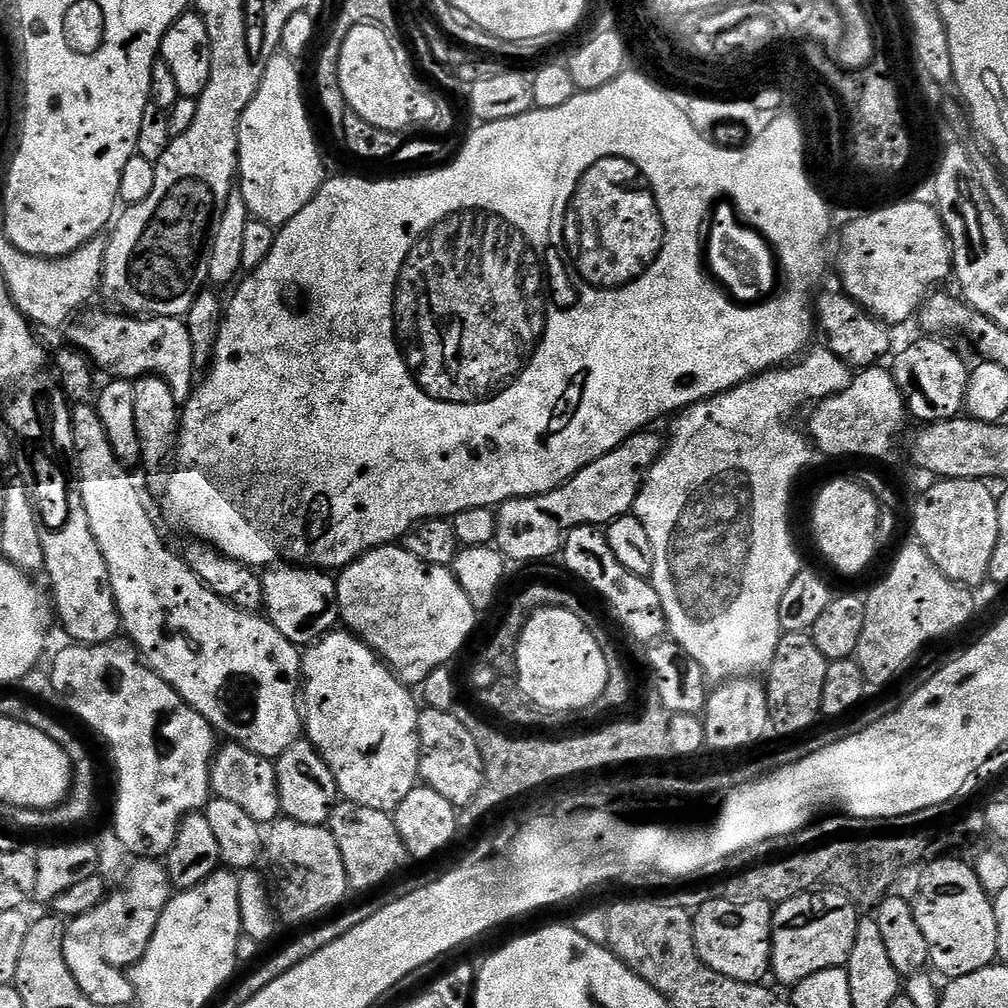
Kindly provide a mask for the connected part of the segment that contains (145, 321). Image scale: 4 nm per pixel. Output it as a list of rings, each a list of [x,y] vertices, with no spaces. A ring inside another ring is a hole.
[[[100,308],[94,309],[93,312],[88,311],[81,311],[66,328],[68,340],[72,343],[69,345],[75,351],[83,352],[97,369],[112,368],[111,375],[122,380],[135,382],[141,376],[149,374],[160,376],[174,390],[174,398],[177,404],[182,406],[188,401],[194,387],[192,374],[194,375],[197,371],[196,345],[194,343],[193,333],[190,331],[189,325],[188,328],[184,325],[185,321],[183,319],[174,316],[150,316],[141,318],[135,314],[125,314],[120,310],[103,312]]]

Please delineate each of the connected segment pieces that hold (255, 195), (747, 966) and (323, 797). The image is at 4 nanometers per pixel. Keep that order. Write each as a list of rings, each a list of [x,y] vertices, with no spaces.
[[[277,54],[266,66],[258,94],[246,106],[240,123],[238,190],[246,198],[249,217],[282,226],[318,194],[324,184],[324,160],[316,145],[316,132],[308,121],[304,88],[293,57]]]
[[[725,898],[711,900],[695,909],[692,929],[698,954],[712,970],[726,978],[734,978],[738,982],[755,984],[769,975],[772,966],[772,913],[773,905],[767,900],[751,898]]]
[[[301,738],[274,760],[277,776],[277,790],[280,795],[280,811],[289,820],[303,824],[327,825],[332,809],[338,803],[336,779],[326,766],[322,754],[307,738]]]

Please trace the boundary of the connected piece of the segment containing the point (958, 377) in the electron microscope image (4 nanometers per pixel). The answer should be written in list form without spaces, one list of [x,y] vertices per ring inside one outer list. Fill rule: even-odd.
[[[921,338],[916,340],[909,348],[904,348],[900,353],[895,353],[896,361],[890,364],[892,377],[896,385],[900,387],[900,393],[904,396],[905,405],[913,417],[920,422],[935,422],[938,420],[955,420],[965,411],[964,399],[966,398],[966,386],[968,385],[969,365],[964,365],[964,360],[940,338]]]

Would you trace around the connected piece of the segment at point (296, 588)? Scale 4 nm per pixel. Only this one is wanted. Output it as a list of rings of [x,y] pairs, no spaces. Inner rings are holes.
[[[281,562],[269,567],[263,573],[262,579],[264,582],[263,611],[266,613],[268,621],[289,642],[297,646],[311,646],[320,641],[326,633],[337,631],[341,618],[335,575],[311,566],[297,566]]]

